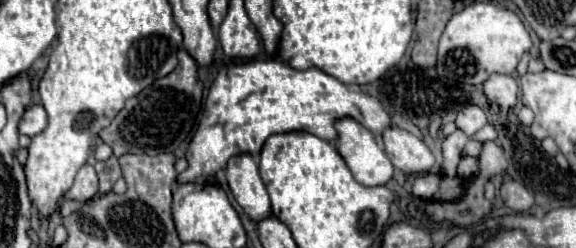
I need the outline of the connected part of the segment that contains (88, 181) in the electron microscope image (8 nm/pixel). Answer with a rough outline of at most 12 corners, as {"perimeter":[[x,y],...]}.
{"perimeter":[[84,164],[66,200],[90,200],[98,192],[94,166]]}

